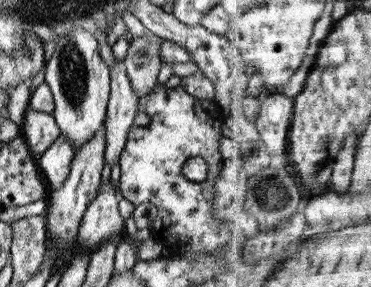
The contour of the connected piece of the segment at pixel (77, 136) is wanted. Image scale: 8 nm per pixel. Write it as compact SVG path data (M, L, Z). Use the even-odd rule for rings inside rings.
M77 28L70 34L59 36L54 51L45 62L44 84L48 85L53 98L52 119L58 125L59 136L74 147L74 152L92 139L105 120L109 97L109 70L98 55L99 45L91 32Z

